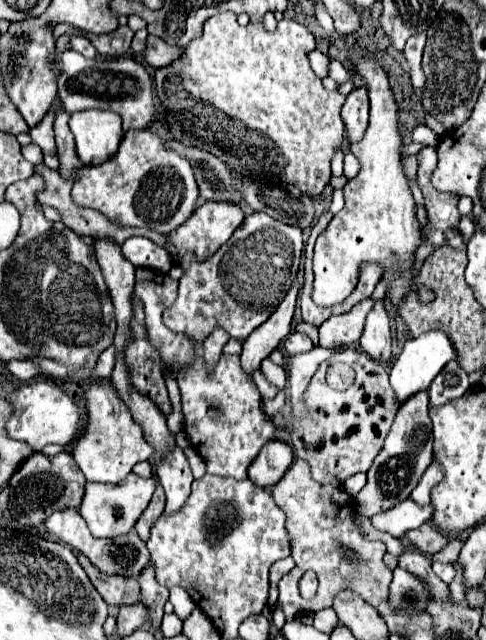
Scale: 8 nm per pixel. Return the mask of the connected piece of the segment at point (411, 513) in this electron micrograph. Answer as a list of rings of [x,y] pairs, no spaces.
[[[405,499],[405,503],[399,503],[393,507],[393,511],[385,511],[379,513],[371,519],[373,527],[377,527],[379,531],[385,531],[397,539],[401,539],[407,531],[421,527],[421,523],[429,521],[433,515],[431,505],[427,507],[419,507],[417,503],[413,503],[411,499]]]

